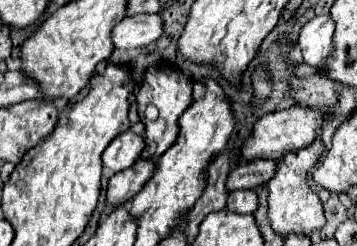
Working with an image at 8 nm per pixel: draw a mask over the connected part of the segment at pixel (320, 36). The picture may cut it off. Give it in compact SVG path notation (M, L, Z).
M316 16L306 22L298 36L304 62L310 66L322 66L334 52L334 20L330 16Z

